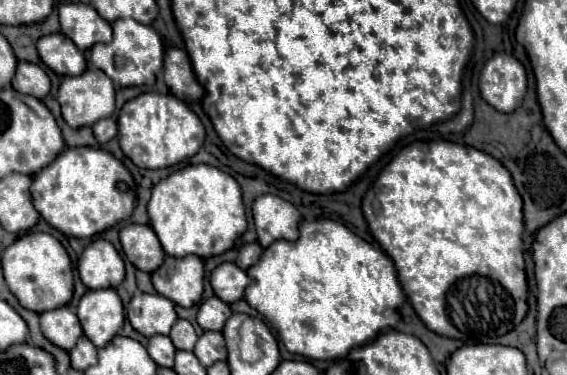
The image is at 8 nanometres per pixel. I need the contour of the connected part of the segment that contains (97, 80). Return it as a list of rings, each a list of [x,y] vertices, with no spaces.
[[[85,70],[79,76],[65,76],[57,100],[63,118],[71,128],[93,126],[97,120],[115,112],[113,82],[101,70]]]

